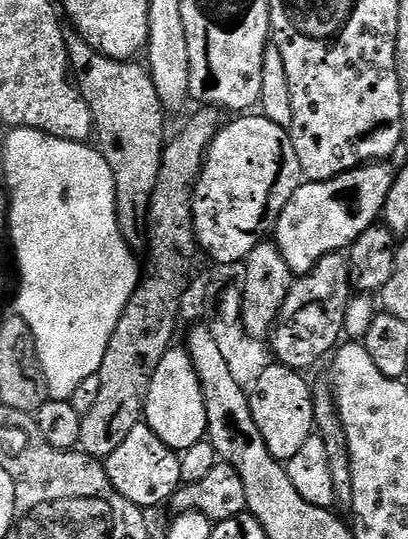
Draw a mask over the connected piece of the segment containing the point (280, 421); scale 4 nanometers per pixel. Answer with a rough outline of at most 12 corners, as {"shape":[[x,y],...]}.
{"shape":[[271,364],[248,390],[252,420],[283,464],[314,433],[314,392]]}

